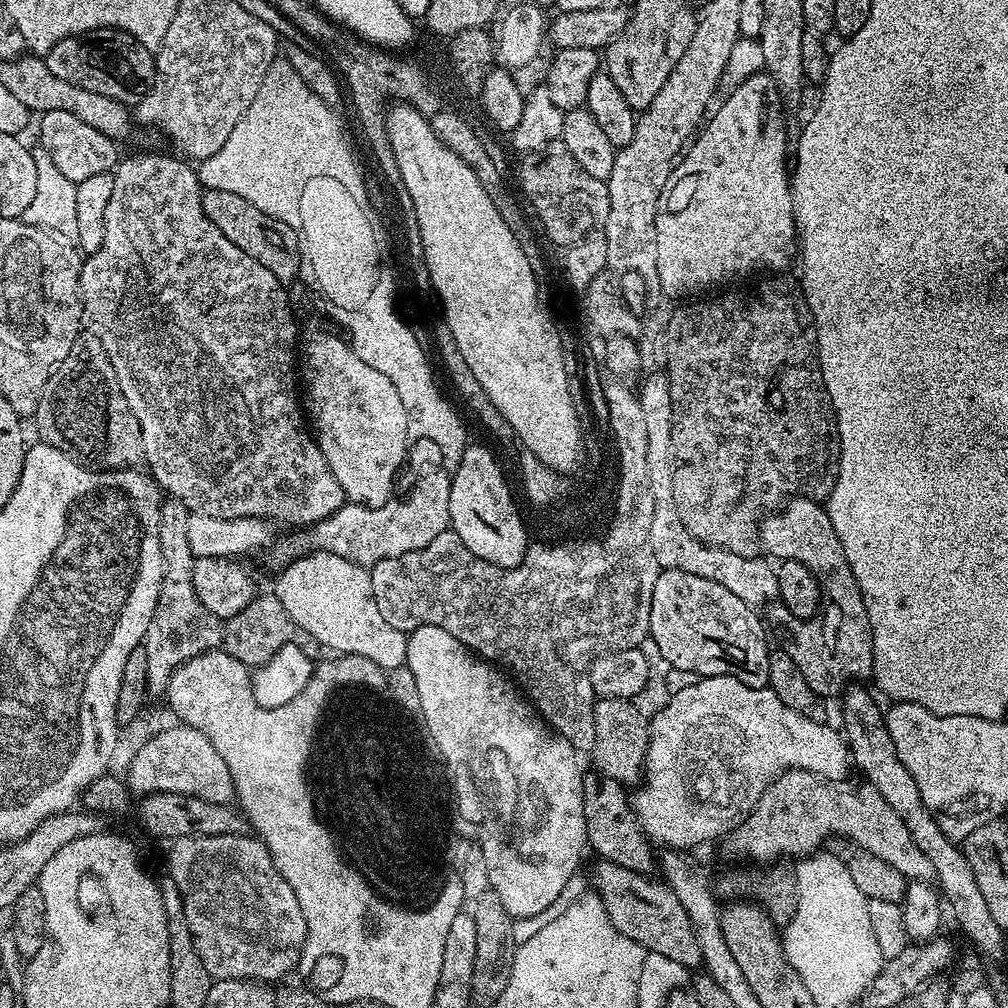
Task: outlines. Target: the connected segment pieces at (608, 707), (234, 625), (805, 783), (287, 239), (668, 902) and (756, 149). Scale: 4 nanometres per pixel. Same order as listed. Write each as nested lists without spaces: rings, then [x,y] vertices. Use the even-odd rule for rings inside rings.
[[[599,697],[594,708],[595,744],[590,759],[600,770],[601,777],[614,778],[625,786],[639,781],[651,732],[647,715],[644,716],[635,704],[632,700]]]
[[[257,594],[252,597],[251,602],[241,613],[235,614],[229,620],[223,621],[224,639],[222,641],[223,651],[228,652],[238,662],[242,662],[250,670],[257,669],[277,654],[282,646],[293,643],[298,649],[311,658],[318,657],[322,652],[320,643],[306,630],[296,627],[294,618],[286,614],[286,606],[275,594]]]
[[[782,772],[764,792],[762,806],[728,833],[728,848],[740,860],[757,860],[757,865],[768,866],[781,858],[803,858],[815,853],[829,837],[844,836],[862,846],[862,850],[870,850],[874,858],[890,862],[890,866],[909,881],[931,881],[934,866],[930,866],[930,858],[914,846],[914,838],[910,838],[910,830],[906,830],[902,818],[894,814],[886,798],[882,798],[872,784],[861,785],[859,796],[856,792],[839,792],[836,789],[839,787],[821,782],[810,772]]]
[[[204,188],[200,193],[202,210],[238,250],[250,254],[254,262],[262,262],[270,274],[274,274],[280,279],[281,284],[291,286],[297,283],[300,276],[300,242],[296,231],[286,222],[275,220],[270,214],[262,214],[258,206],[246,202],[246,198],[241,198],[238,194],[230,194],[230,190],[214,190]]]
[[[597,859],[595,863],[596,869],[592,872],[592,880],[590,876],[590,884],[602,902],[614,930],[638,942],[645,953],[664,954],[687,970],[701,963],[698,938],[694,938],[690,918],[686,918],[686,910],[682,910],[678,894],[674,894],[674,890],[670,890],[663,879],[651,880],[651,875],[628,870],[626,866],[618,866],[609,860]]]
[[[763,70],[757,72],[755,76],[746,78],[736,88],[731,89],[727,95],[728,97],[721,102],[720,109],[716,113],[713,111],[707,117],[706,123],[699,129],[698,135],[691,141],[687,151],[683,153],[682,159],[673,167],[670,178],[664,187],[664,195],[660,197],[660,205],[656,211],[658,278],[660,279],[661,289],[665,293],[669,292],[672,296],[680,296],[683,292],[692,292],[695,288],[708,288],[711,284],[725,283],[724,285],[727,285],[729,282],[739,281],[741,278],[747,277],[749,274],[759,273],[761,270],[788,270],[791,269],[788,267],[791,266],[792,259],[795,256],[797,259],[798,256],[798,225],[796,209],[792,207],[792,190],[790,187],[790,140],[788,144],[788,132],[784,129],[785,101],[776,88],[776,84],[772,81],[772,77]]]

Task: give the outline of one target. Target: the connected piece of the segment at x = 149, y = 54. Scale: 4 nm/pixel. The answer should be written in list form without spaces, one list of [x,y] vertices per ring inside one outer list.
[[[101,28],[82,36],[62,38],[43,57],[50,74],[63,78],[82,90],[94,90],[94,94],[106,94],[106,98],[121,100],[129,106],[139,105],[150,94],[156,81],[156,58],[153,49],[142,46],[128,32]]]

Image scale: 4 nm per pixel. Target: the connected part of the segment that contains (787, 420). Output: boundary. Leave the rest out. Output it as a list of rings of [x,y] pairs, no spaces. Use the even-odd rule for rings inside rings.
[[[764,274],[744,282],[749,284],[741,283],[739,286],[729,287],[724,290],[729,292],[724,292],[721,296],[684,304],[681,308],[673,310],[672,317],[668,320],[668,329],[664,332],[664,352],[668,355],[666,371],[672,399],[670,459],[674,482],[674,506],[678,510],[678,518],[682,518],[691,536],[696,536],[704,544],[715,544],[716,547],[725,548],[728,552],[739,556],[754,556],[761,551],[760,526],[766,510],[775,509],[785,498],[800,497],[817,502],[827,501],[829,494],[834,490],[834,482],[840,469],[840,435],[836,425],[836,411],[832,408],[820,373],[820,358],[816,350],[816,319],[813,318],[804,297],[801,281],[788,275],[792,274]]]

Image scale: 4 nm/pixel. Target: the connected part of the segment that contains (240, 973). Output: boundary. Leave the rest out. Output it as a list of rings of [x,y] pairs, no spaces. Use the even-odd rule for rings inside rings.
[[[237,834],[234,836],[187,836],[171,841],[168,848],[167,875],[175,882],[180,891],[180,897],[186,910],[186,922],[190,926],[190,934],[194,938],[194,950],[198,950],[198,958],[202,958],[202,966],[206,966],[213,981],[218,980],[250,980],[253,982],[268,982],[280,980],[288,971],[295,969],[300,963],[300,951],[306,942],[306,918],[302,914],[302,906],[298,906],[298,898],[294,890],[290,890],[290,882],[280,876],[280,871],[274,866],[268,848],[263,840],[252,834]]]

